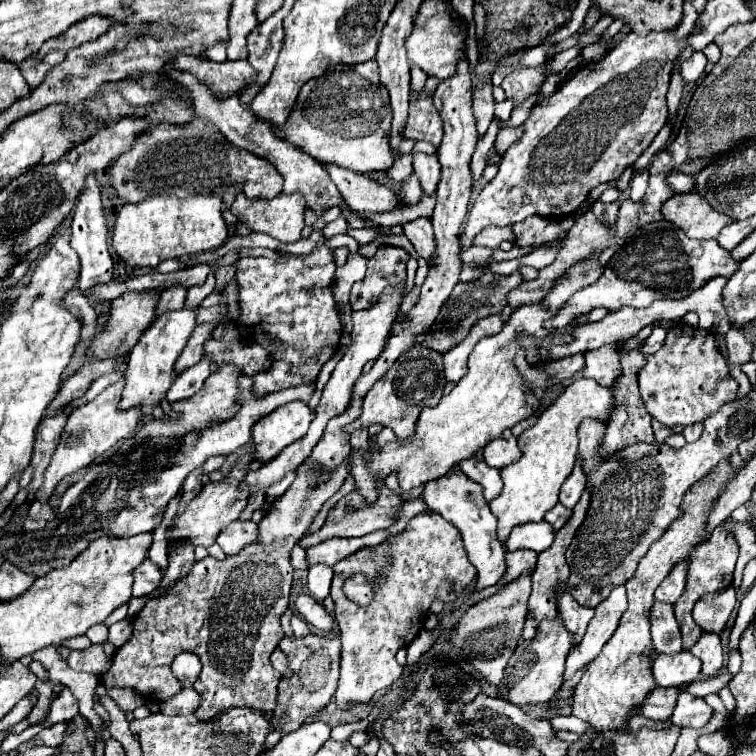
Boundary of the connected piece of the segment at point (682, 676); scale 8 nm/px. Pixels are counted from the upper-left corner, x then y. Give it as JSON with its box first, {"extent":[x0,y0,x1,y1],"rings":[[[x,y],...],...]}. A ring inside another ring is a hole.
{"extent":[653,654,701,688],"rings":[[[659,654],[653,662],[655,682],[663,688],[687,686],[701,674],[701,662],[693,654]]]}

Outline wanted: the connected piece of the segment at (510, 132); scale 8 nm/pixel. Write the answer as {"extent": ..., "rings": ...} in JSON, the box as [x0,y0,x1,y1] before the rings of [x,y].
{"extent":[495,125,524,154],"rings":[[[521,125],[519,128],[501,128],[499,134],[497,134],[497,140],[495,140],[495,148],[499,154],[505,154],[509,146],[513,146],[515,142],[521,140],[523,136],[524,126]]]}

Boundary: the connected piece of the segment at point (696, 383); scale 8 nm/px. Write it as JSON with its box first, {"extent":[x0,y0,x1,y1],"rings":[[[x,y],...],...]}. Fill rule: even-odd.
{"extent":[639,324,739,426],"rings":[[[677,324],[667,332],[667,340],[661,346],[661,350],[647,356],[645,360],[647,360],[647,364],[639,370],[641,398],[645,402],[647,412],[665,426],[673,426],[673,424],[687,426],[687,424],[703,422],[705,418],[715,414],[721,406],[725,406],[727,402],[733,402],[733,398],[737,394],[739,384],[729,376],[727,362],[725,362],[723,354],[717,350],[715,334],[711,330],[701,330],[699,326]]]}

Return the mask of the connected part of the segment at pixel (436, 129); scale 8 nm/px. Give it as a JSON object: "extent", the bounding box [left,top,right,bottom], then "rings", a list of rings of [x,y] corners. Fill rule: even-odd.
{"extent":[403,92,443,148],"rings":[[[411,92],[409,98],[409,116],[405,122],[403,138],[411,138],[415,142],[425,140],[433,144],[435,148],[441,144],[443,138],[443,122],[441,116],[437,114],[437,108],[433,106],[419,106],[419,92]]]}

